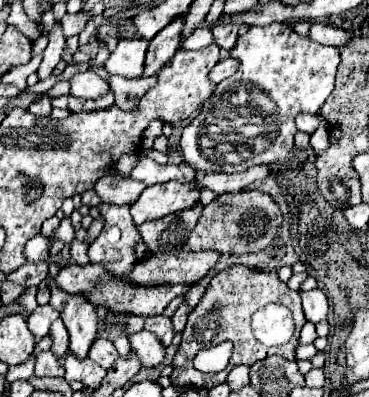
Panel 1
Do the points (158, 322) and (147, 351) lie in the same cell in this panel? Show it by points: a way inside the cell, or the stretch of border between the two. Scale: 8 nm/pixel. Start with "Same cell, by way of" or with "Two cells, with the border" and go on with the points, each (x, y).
Two cells, with the border (143, 330), (154, 333), (154, 335), (156, 335), (156, 337), (158, 337), (158, 339), (161, 341), (161, 344), (164, 344), (167, 347)

